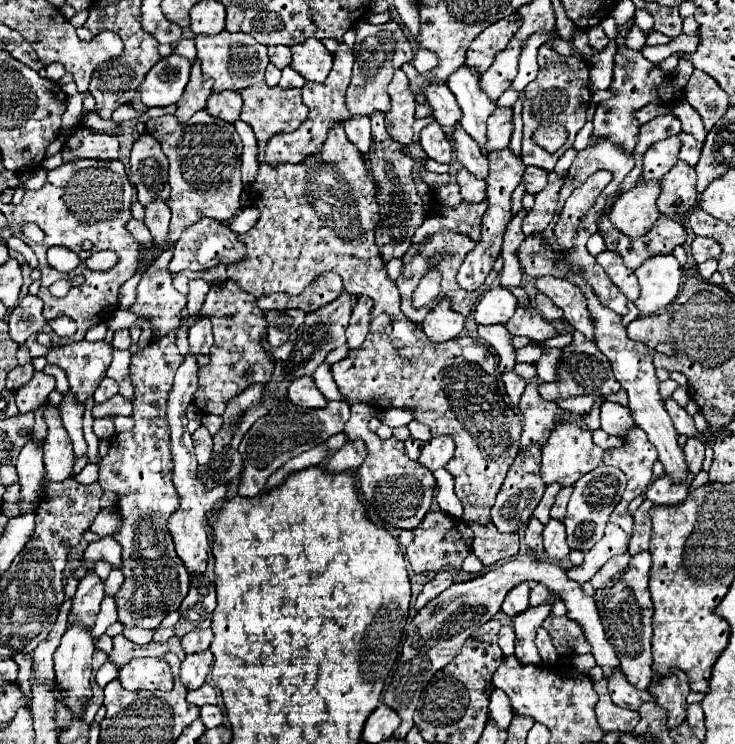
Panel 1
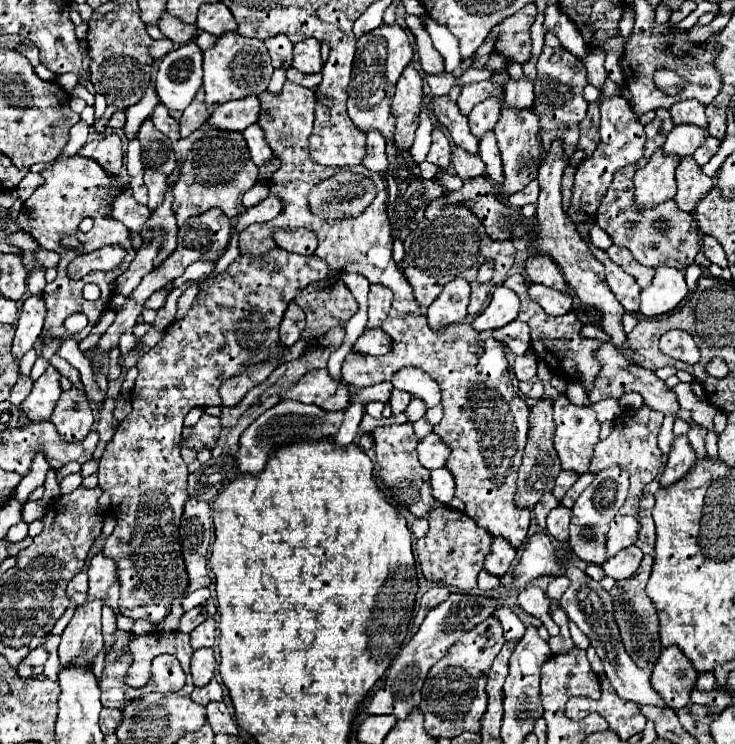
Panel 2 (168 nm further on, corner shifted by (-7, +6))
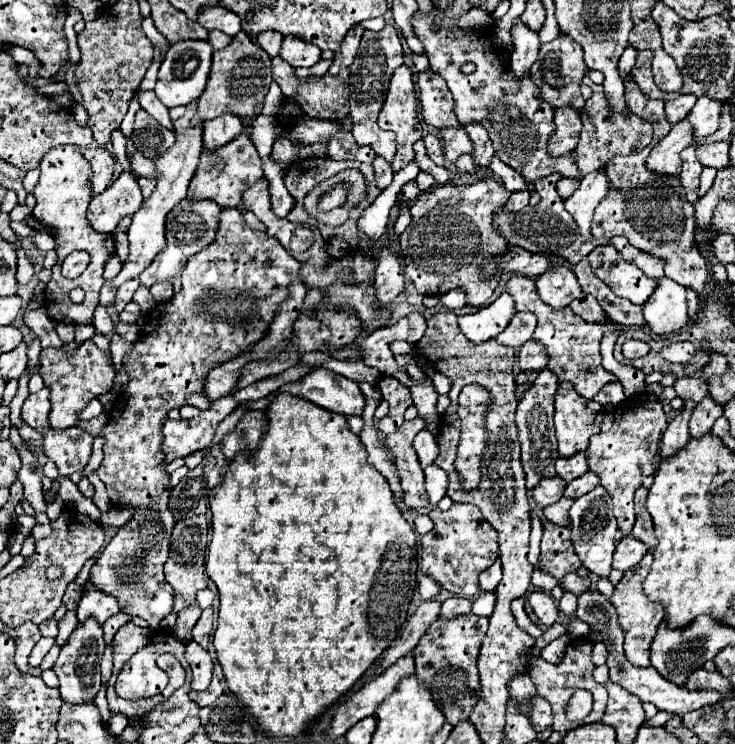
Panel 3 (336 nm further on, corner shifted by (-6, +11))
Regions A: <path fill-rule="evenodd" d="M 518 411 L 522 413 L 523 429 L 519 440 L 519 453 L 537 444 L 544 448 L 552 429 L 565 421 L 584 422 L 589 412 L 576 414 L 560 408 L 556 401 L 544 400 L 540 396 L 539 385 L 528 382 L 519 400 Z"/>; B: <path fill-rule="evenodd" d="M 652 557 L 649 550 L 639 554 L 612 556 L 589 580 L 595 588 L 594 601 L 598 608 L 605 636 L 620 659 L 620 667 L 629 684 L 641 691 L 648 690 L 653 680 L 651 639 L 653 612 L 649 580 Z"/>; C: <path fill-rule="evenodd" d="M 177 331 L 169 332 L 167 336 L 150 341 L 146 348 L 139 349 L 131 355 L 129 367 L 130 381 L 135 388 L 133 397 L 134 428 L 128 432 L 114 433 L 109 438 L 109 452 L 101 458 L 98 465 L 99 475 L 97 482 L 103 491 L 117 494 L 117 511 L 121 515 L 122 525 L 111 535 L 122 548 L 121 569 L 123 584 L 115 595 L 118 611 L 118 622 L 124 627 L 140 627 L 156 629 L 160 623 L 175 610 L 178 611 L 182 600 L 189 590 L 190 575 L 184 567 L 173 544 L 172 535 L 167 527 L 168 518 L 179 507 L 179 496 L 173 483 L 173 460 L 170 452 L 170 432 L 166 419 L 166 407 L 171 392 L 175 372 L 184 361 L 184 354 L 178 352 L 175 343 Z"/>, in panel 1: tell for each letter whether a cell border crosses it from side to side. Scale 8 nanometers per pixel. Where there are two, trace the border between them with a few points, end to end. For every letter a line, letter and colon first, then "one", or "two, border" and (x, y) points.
A: one
B: two, border (631, 555), (624, 569), (595, 589)
C: one

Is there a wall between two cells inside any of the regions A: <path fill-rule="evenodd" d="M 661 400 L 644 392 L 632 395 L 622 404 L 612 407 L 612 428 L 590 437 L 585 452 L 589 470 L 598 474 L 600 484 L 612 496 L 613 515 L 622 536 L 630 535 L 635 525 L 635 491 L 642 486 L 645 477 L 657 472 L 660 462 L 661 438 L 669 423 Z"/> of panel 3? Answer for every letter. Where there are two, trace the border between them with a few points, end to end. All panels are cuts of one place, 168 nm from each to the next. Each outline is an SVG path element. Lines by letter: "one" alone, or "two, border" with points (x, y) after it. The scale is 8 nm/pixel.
A: one

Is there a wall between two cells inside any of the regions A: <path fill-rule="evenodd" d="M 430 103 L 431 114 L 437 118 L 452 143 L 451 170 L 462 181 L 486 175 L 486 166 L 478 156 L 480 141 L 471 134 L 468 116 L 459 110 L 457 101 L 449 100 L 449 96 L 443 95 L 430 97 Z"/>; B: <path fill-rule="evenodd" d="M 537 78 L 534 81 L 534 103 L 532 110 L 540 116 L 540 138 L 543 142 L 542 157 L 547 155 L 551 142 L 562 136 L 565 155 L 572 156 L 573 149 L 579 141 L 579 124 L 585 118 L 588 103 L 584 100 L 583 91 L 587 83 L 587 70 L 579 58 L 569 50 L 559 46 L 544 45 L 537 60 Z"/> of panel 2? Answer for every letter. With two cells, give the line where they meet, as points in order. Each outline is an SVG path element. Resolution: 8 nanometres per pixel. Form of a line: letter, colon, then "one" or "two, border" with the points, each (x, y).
A: two, border (452, 145), (461, 146), (468, 152), (477, 154)
B: one

